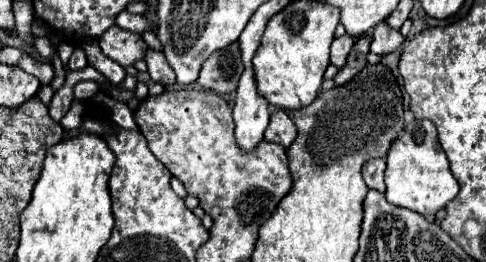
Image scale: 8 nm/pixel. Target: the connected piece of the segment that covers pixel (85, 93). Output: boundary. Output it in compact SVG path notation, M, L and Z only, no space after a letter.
M78 82L74 86L74 98L76 100L90 100L92 96L96 96L100 92L100 86L96 82Z

